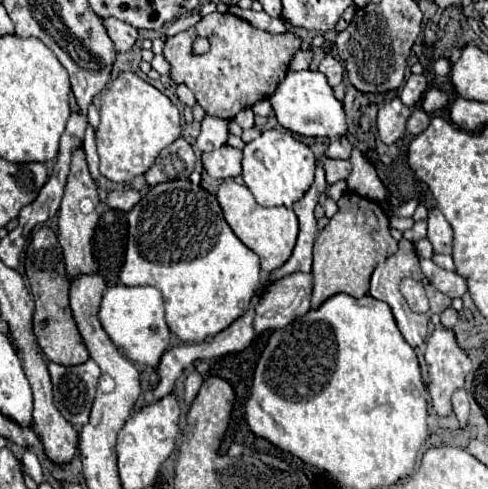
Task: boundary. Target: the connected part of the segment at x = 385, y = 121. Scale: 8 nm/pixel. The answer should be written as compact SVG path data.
M395 97L393 101L385 103L377 115L377 129L379 129L381 141L391 145L397 139L401 139L405 135L405 123L409 115L411 115L411 109L403 105L401 99Z

